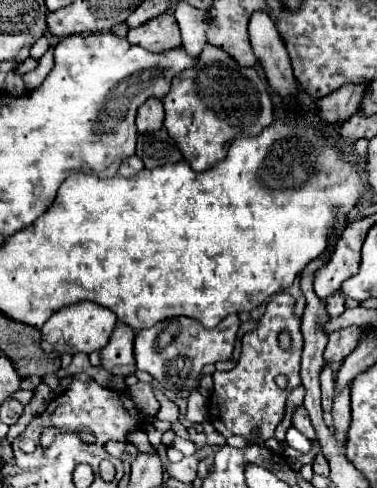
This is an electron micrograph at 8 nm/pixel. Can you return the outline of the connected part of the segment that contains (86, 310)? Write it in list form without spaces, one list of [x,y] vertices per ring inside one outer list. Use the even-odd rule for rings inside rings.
[[[77,302],[77,304],[69,304],[69,306],[63,306],[61,310],[57,310],[43,326],[43,342],[41,346],[43,348],[49,348],[49,350],[59,350],[59,352],[69,352],[69,354],[77,354],[77,352],[85,352],[85,354],[91,354],[95,350],[101,350],[107,342],[109,342],[109,336],[113,332],[117,324],[117,316],[95,304],[95,302]]]

